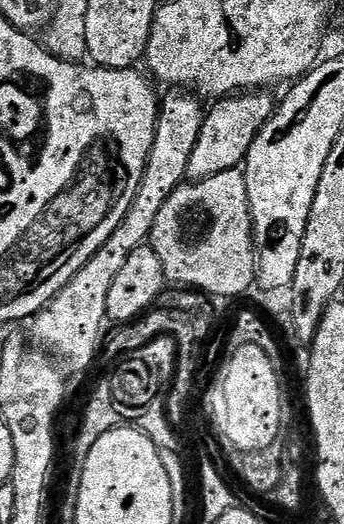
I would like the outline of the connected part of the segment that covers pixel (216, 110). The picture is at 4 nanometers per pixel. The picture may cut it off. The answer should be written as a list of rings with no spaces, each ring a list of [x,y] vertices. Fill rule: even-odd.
[[[252,90],[247,94],[237,95],[235,98],[220,98],[215,101],[216,104],[207,109],[204,125],[198,134],[198,146],[194,146],[194,154],[190,154],[190,166],[188,167],[187,179],[189,181],[205,180],[214,174],[222,174],[239,169],[243,165],[245,158],[248,156],[250,146],[254,138],[266,126],[266,122],[272,116],[274,111],[274,100],[272,104],[273,93],[268,90]]]

